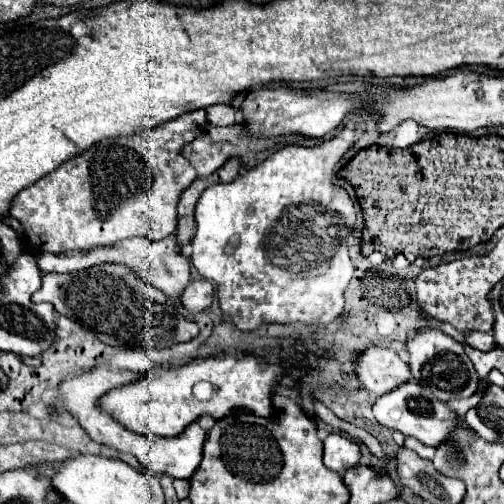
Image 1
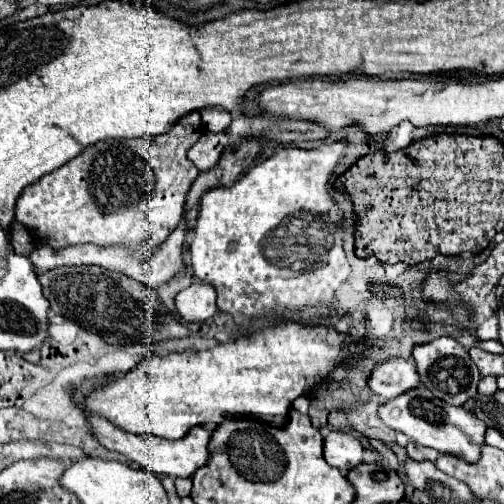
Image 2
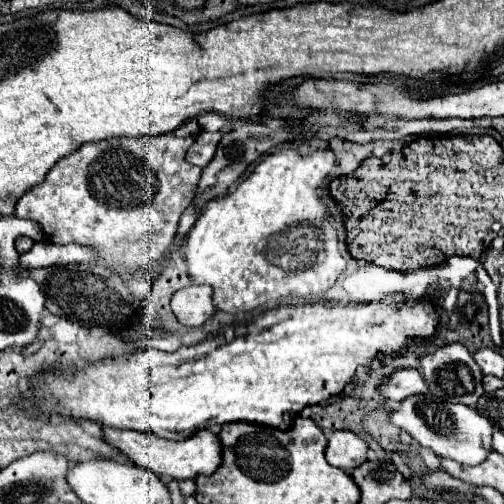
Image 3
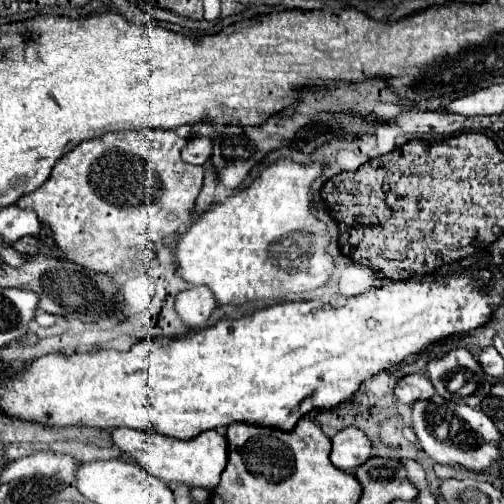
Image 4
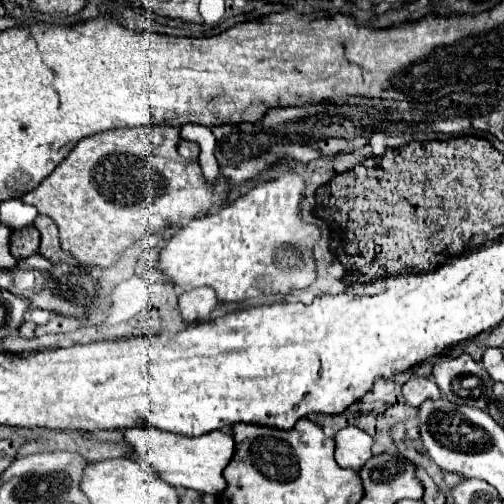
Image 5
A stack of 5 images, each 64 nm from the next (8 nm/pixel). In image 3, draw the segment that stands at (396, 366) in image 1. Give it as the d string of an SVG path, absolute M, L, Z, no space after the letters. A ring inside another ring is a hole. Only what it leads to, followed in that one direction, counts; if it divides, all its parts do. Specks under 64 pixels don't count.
M398 368L390 376L384 376L376 390L388 400L400 402L416 392L428 392L428 386L416 368Z

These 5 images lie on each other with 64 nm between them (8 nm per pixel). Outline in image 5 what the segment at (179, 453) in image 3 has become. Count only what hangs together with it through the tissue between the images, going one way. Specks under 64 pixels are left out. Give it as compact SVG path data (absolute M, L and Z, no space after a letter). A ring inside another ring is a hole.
M130 428L122 434L138 458L150 464L164 482L182 488L194 488L204 494L220 494L224 490L222 470L228 466L234 454L234 440L230 434L214 430L200 438L186 438L158 428Z

